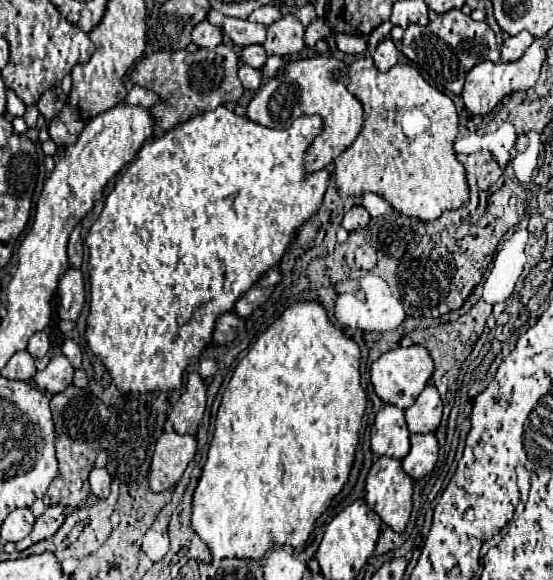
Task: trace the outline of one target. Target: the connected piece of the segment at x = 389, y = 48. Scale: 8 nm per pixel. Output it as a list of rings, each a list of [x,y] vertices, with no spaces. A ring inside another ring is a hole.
[[[386,38],[378,44],[376,52],[374,52],[374,64],[378,70],[386,72],[390,70],[394,64],[398,62],[398,52],[396,52],[396,46],[392,42],[392,38]]]

